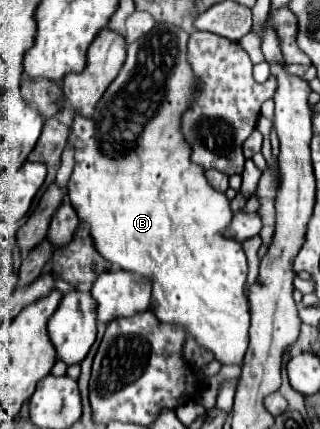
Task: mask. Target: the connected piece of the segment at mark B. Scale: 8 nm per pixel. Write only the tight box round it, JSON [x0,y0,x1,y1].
[69,23,249,365]

